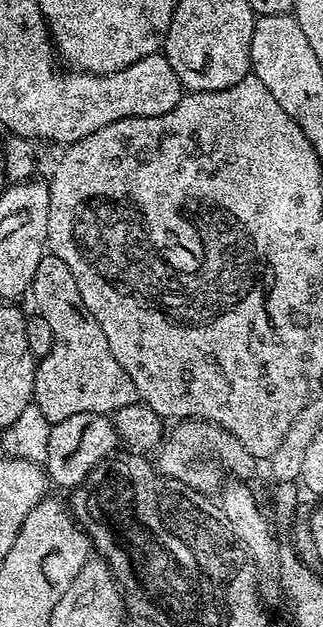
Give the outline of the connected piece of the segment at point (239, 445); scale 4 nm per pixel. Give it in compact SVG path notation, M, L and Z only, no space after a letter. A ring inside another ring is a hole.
M189 418L175 421L167 429L155 453L154 463L163 476L186 482L186 486L201 494L212 494L212 491L215 493L223 489L229 478L248 478L258 461L249 454L241 440L234 438L234 434L230 434L222 426L209 420Z

